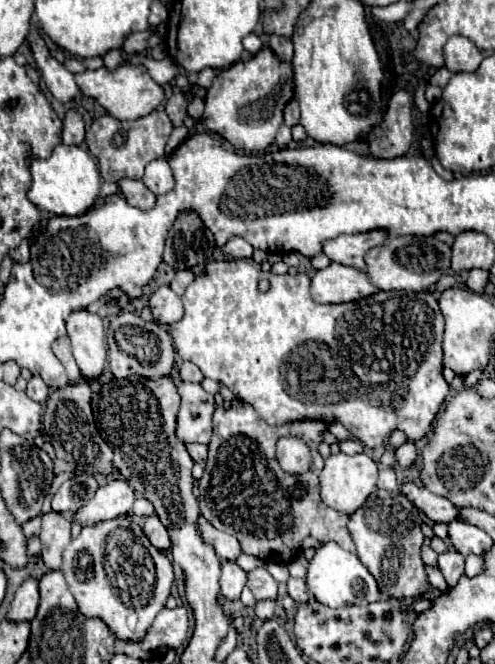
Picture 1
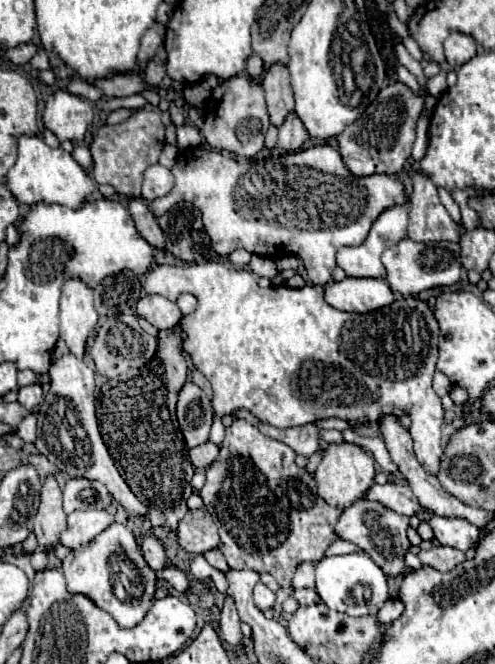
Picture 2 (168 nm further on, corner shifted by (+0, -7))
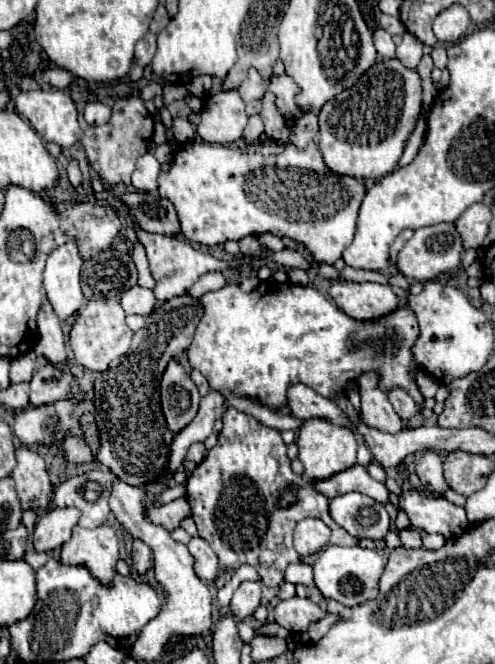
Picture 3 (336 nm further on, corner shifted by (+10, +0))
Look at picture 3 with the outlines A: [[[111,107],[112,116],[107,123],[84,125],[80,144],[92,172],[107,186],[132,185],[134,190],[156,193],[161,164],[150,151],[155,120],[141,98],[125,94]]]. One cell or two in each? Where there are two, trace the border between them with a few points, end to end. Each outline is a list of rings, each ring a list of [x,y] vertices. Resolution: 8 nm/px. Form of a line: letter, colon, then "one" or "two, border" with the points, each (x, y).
A: two, border (149, 151), (146, 151), (135, 163), (130, 176), (131, 184)

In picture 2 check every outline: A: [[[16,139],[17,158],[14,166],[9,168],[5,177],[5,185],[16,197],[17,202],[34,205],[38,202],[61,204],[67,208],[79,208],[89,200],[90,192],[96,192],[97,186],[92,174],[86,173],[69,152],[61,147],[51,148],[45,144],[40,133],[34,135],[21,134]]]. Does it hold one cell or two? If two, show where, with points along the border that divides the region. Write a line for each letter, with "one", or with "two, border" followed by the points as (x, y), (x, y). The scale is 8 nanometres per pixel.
A: one

